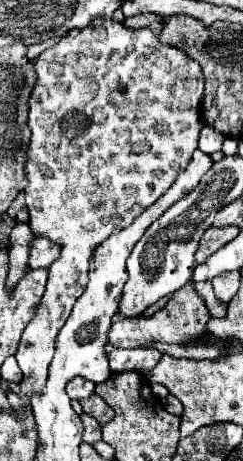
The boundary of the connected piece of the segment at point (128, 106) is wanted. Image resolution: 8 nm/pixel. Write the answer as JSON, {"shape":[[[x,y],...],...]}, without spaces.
{"shape":[[[95,19],[89,27],[81,29],[81,31],[73,31],[69,33],[65,39],[61,39],[55,47],[47,49],[45,53],[41,53],[35,61],[35,71],[37,71],[37,85],[31,91],[31,99],[29,99],[29,129],[31,129],[31,145],[27,151],[27,167],[25,167],[25,177],[29,181],[27,189],[25,189],[25,199],[27,199],[27,209],[29,209],[29,225],[31,231],[35,235],[43,235],[49,237],[51,241],[61,245],[61,255],[59,259],[49,267],[49,279],[47,279],[47,287],[43,293],[43,299],[37,307],[35,317],[31,319],[31,323],[25,327],[21,341],[19,341],[19,353],[17,353],[17,363],[23,371],[23,383],[21,389],[25,393],[23,401],[29,403],[31,393],[41,393],[45,387],[45,379],[47,379],[47,367],[53,359],[53,351],[55,351],[55,337],[59,333],[59,329],[63,327],[63,323],[67,321],[71,307],[75,305],[75,301],[79,299],[79,295],[83,293],[83,287],[87,285],[87,271],[89,271],[89,257],[93,253],[93,249],[107,239],[113,229],[119,227],[127,227],[129,223],[133,223],[133,219],[137,215],[141,215],[149,205],[153,205],[177,179],[177,175],[187,167],[187,163],[191,161],[193,151],[197,149],[197,141],[199,141],[199,131],[203,129],[203,119],[199,115],[199,107],[201,107],[201,99],[203,99],[203,75],[201,75],[201,67],[197,61],[189,59],[183,51],[179,51],[177,47],[169,47],[165,43],[159,41],[159,37],[155,33],[151,33],[149,29],[125,29],[123,23],[117,23],[113,19]]]}

